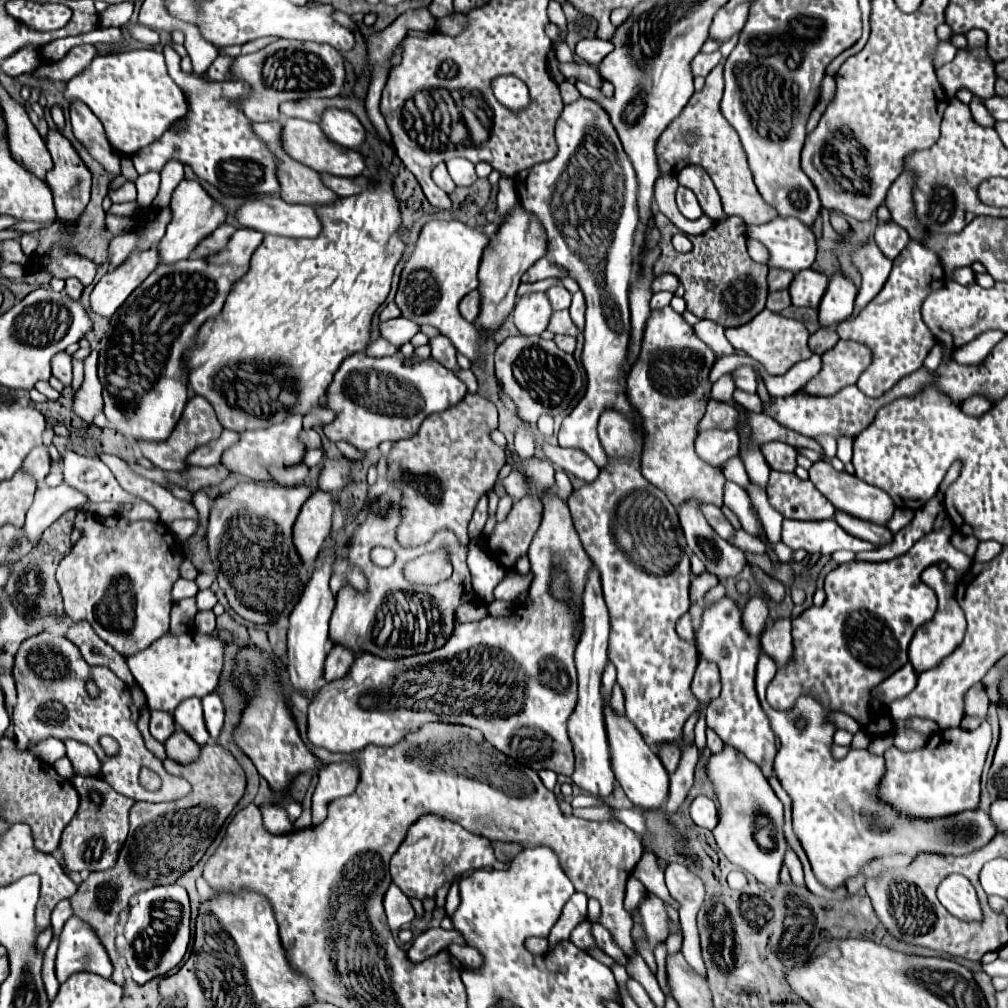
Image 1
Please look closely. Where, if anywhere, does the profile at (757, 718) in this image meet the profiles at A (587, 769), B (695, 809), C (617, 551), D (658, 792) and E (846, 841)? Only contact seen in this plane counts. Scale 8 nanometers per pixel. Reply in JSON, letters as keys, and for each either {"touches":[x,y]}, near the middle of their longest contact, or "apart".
{"A":"apart","B":"apart","C":{"touches":[697,649]},"D":"apart","E":{"touches":[758,698]}}

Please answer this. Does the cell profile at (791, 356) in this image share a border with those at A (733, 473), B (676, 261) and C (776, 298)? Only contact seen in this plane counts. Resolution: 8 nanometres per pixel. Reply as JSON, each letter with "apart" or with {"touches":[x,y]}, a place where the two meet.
{"A":"apart","B":{"touches":[748,321]},"C":{"touches":[772,310]}}

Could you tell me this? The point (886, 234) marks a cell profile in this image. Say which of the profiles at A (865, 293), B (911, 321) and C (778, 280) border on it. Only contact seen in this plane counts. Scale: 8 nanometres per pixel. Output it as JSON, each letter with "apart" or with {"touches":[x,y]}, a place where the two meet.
{"A":{"touches":[881,250]},"B":{"touches":[902,249]},"C":"apart"}

